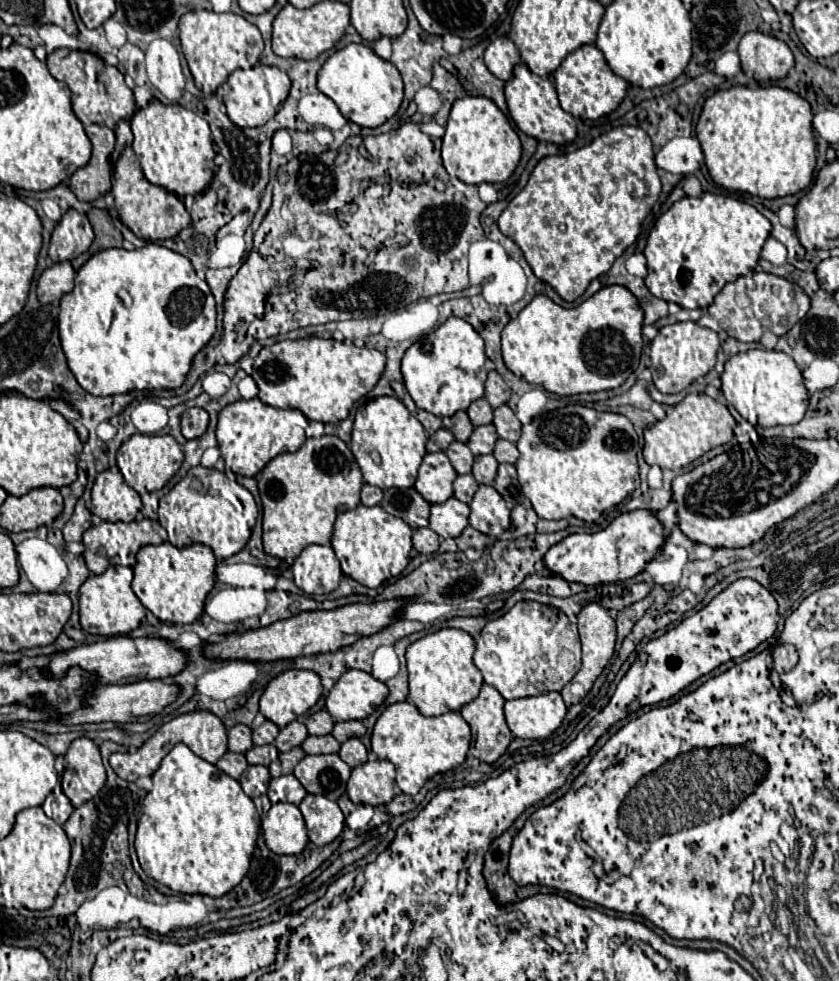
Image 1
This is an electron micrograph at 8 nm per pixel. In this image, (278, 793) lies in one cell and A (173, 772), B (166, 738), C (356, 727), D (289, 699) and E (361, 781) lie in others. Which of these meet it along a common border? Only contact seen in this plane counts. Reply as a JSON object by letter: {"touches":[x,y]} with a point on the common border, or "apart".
{"A":"apart","B":"apart","C":"apart","D":"apart","E":"apart"}

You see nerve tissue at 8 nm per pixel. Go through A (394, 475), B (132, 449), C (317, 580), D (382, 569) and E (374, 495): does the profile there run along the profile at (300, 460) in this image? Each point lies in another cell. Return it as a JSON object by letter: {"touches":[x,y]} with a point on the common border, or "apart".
{"A":{"touches":[356,462]},"B":"apart","C":{"touches":[307,546]},"D":{"touches":[347,510]},"E":{"touches":[360,493]}}

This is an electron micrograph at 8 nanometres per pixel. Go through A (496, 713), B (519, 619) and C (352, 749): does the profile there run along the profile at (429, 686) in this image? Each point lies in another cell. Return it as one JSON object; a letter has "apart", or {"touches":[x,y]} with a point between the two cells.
{"A":{"touches":[473,698]},"B":{"touches":[474,663]},"C":"apart"}

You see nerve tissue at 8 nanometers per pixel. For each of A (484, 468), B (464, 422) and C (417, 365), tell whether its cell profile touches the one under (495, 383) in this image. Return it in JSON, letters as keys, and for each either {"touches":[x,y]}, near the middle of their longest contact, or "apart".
{"A":"apart","B":"apart","C":{"touches":[484,383]}}

